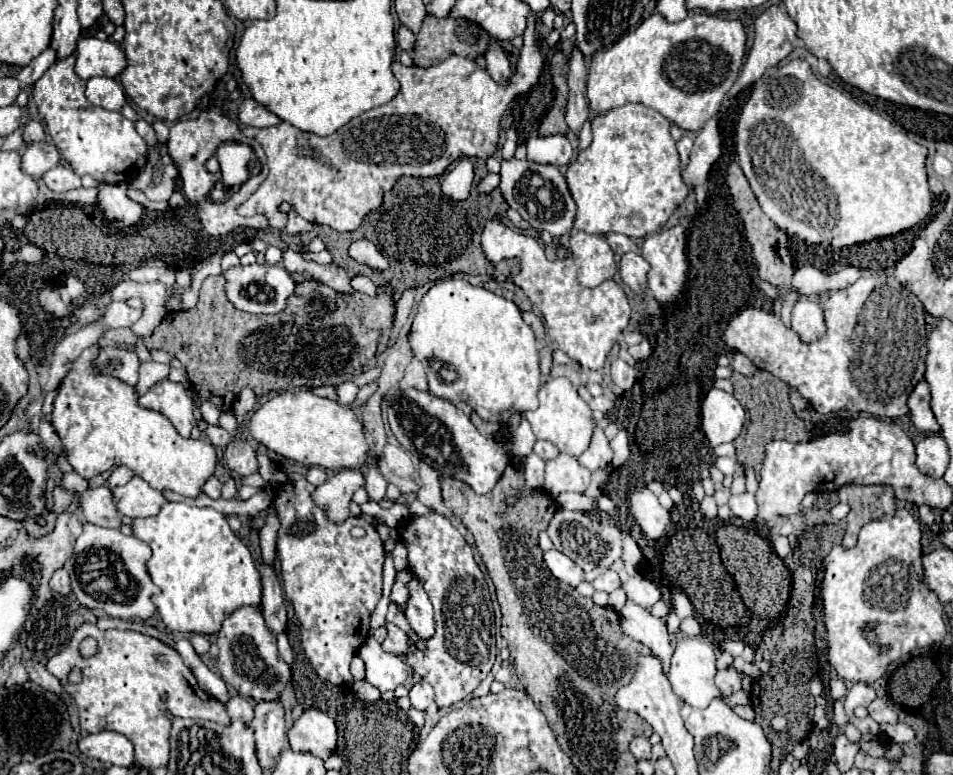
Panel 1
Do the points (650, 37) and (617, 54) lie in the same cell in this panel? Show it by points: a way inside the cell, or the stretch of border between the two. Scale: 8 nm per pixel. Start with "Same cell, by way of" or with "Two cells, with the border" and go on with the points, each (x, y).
Same cell, by way of (635, 47)

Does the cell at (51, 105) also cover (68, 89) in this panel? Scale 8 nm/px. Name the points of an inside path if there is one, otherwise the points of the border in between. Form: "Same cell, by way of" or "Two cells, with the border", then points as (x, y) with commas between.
Same cell, by way of (55, 93)

